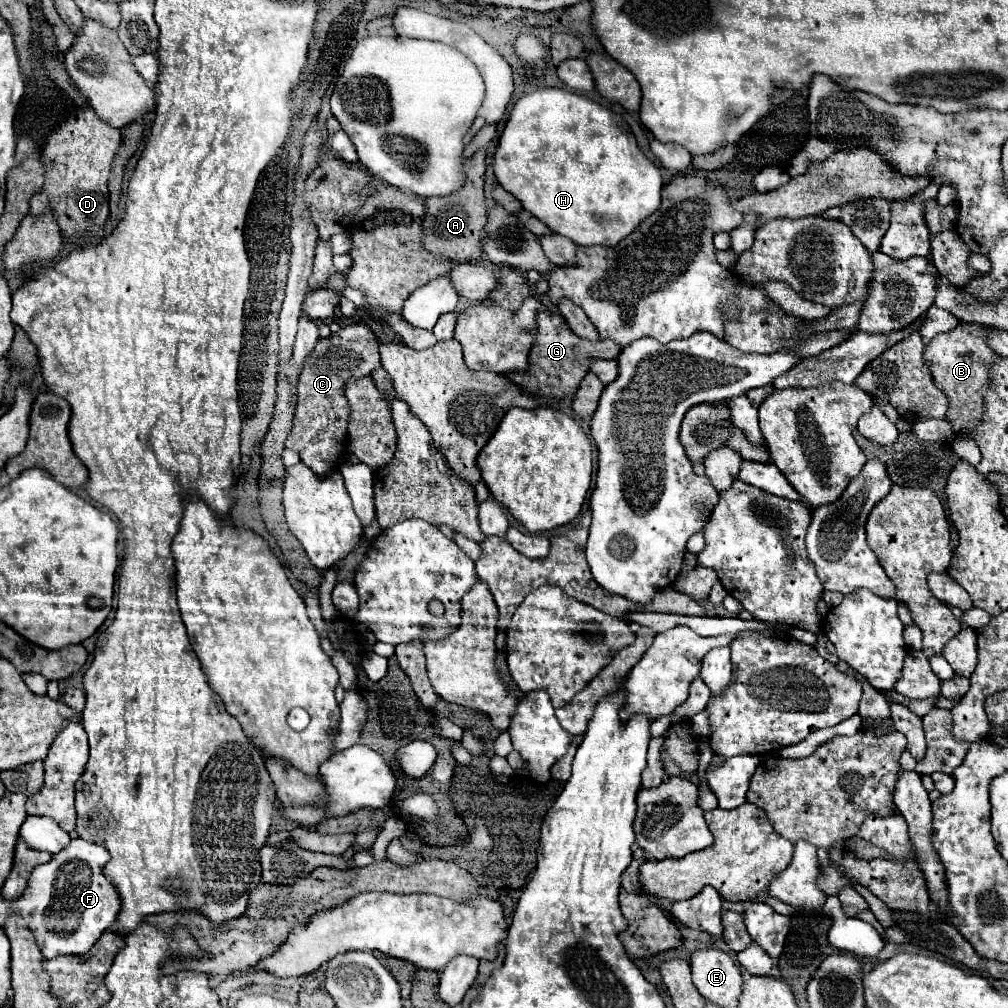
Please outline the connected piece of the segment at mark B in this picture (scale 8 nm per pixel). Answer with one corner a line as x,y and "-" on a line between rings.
960,321
956,329
948,333
940,333
930,343
926,343
924,361
932,371
936,387
940,387
942,393
948,397
950,405
946,419
952,423
952,429
958,437
972,439
970,435
976,433
976,429
982,425
982,415
984,415
982,387
990,379
990,365
994,365
1000,359
1000,355
996,355
994,349
986,343
990,333
992,327

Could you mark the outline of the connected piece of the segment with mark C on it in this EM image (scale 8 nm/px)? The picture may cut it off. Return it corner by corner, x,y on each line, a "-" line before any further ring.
348,325
320,339
314,351
304,361
304,369
298,379
298,401
292,431
286,437
286,447
294,449
302,463
306,463
314,473
322,475
332,471
334,461
344,451
346,427
350,419
348,399
344,395
346,385
354,379
368,377
380,365
378,339
366,325

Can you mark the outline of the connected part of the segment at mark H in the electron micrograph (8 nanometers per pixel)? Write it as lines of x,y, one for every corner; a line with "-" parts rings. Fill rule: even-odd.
558,87
536,89
516,101
494,153
494,175
498,183
512,193
528,213
548,225
552,233
586,247
618,245
660,205
662,175
640,151
624,117
584,95

